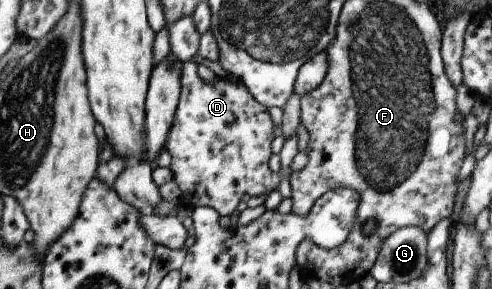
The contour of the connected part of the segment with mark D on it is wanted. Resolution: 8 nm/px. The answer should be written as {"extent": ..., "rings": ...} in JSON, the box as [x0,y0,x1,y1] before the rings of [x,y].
{"extent":[165,60,282,221],"rings":[[[193,60],[182,63],[181,96],[165,150],[172,156],[169,168],[172,172],[172,180],[183,194],[183,204],[185,204],[185,190],[187,190],[189,206],[211,207],[226,221],[237,210],[237,204],[245,194],[250,197],[267,198],[271,191],[277,190],[282,178],[279,173],[269,169],[275,125],[268,108],[249,92],[244,82],[233,76],[228,78],[217,76],[212,83],[205,82],[197,73],[197,65]]]}

